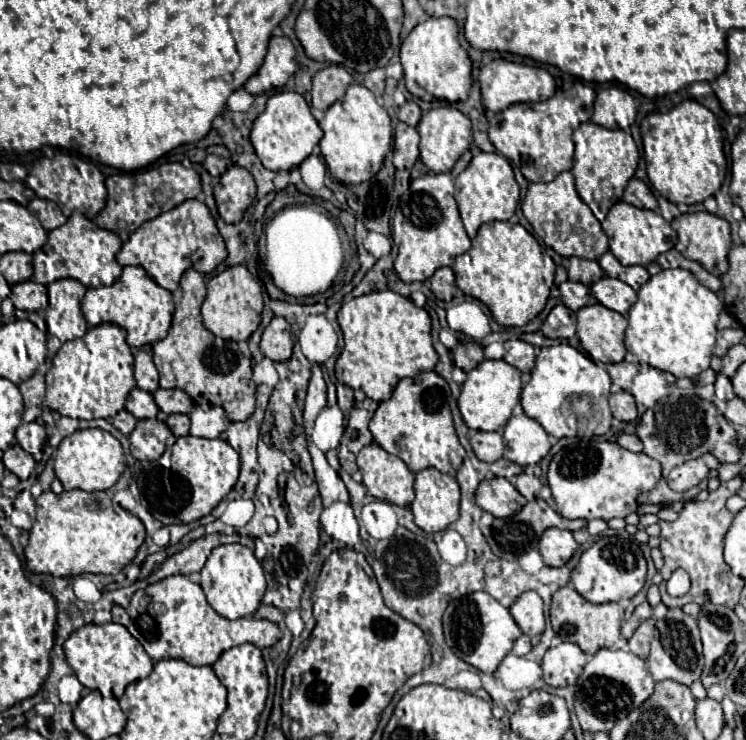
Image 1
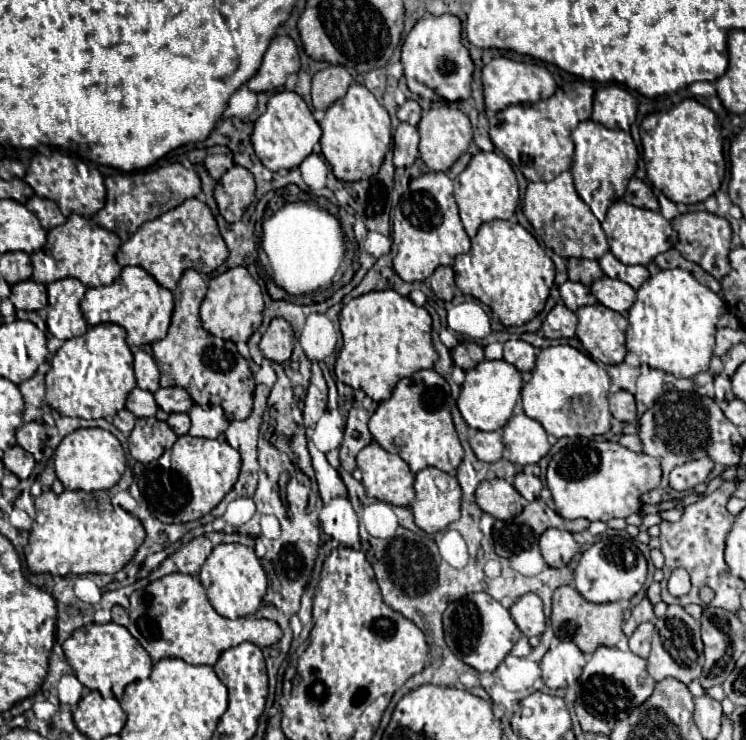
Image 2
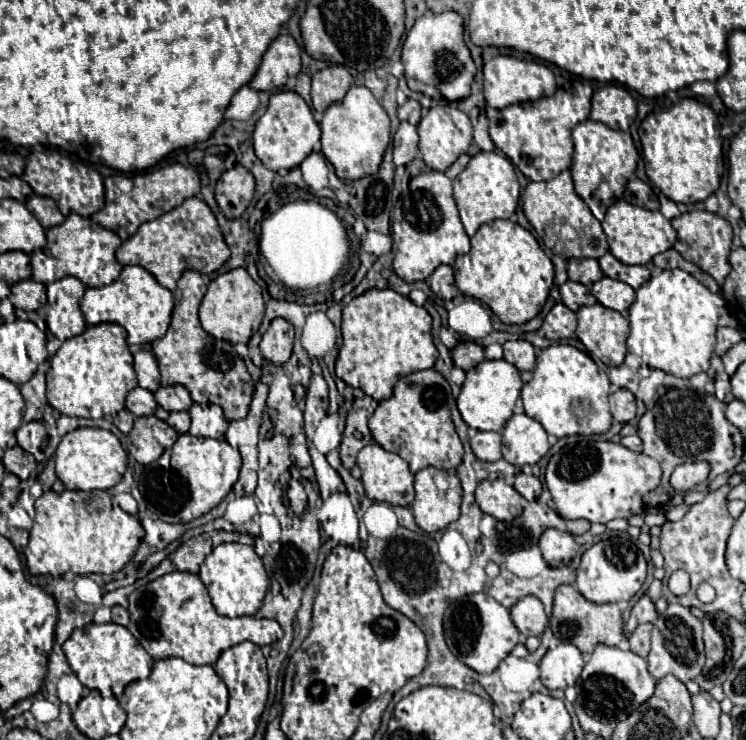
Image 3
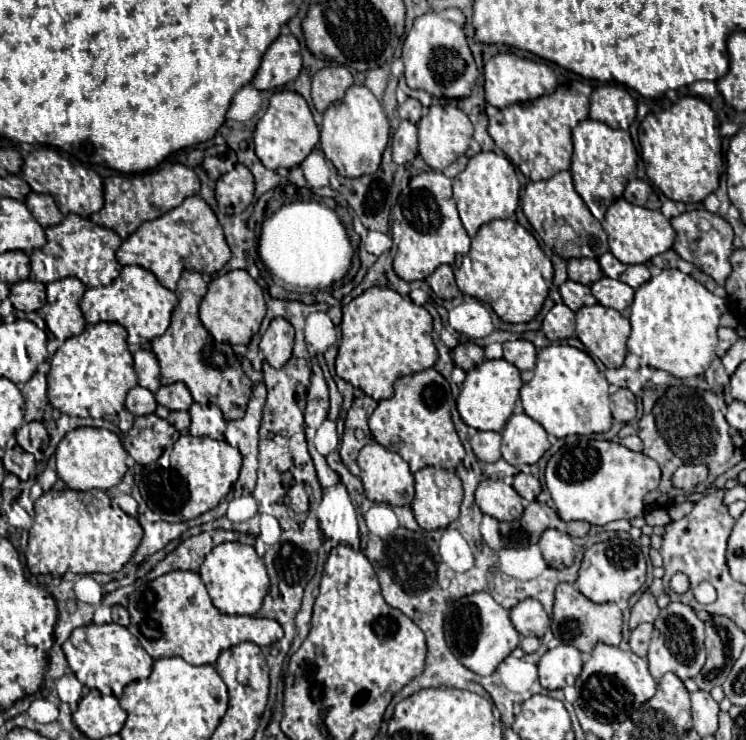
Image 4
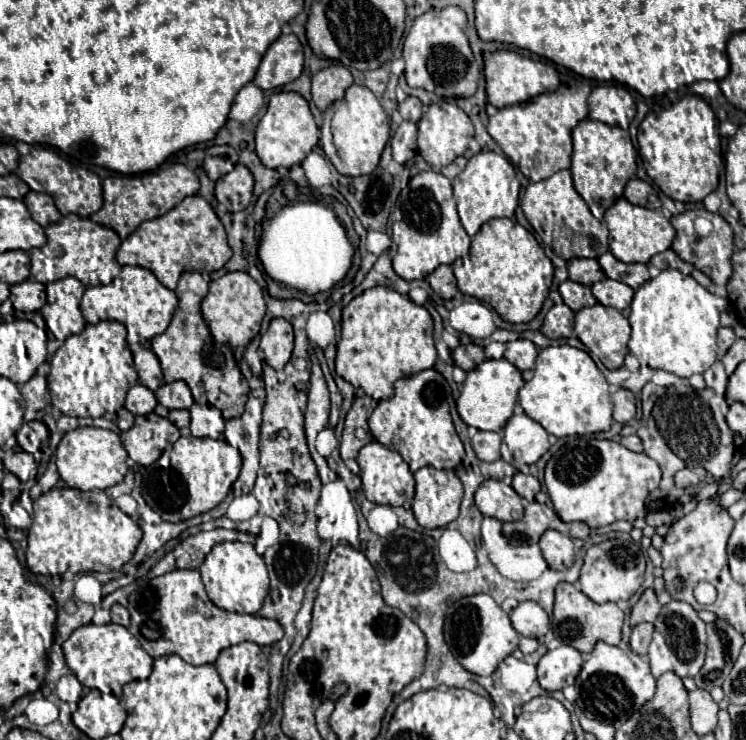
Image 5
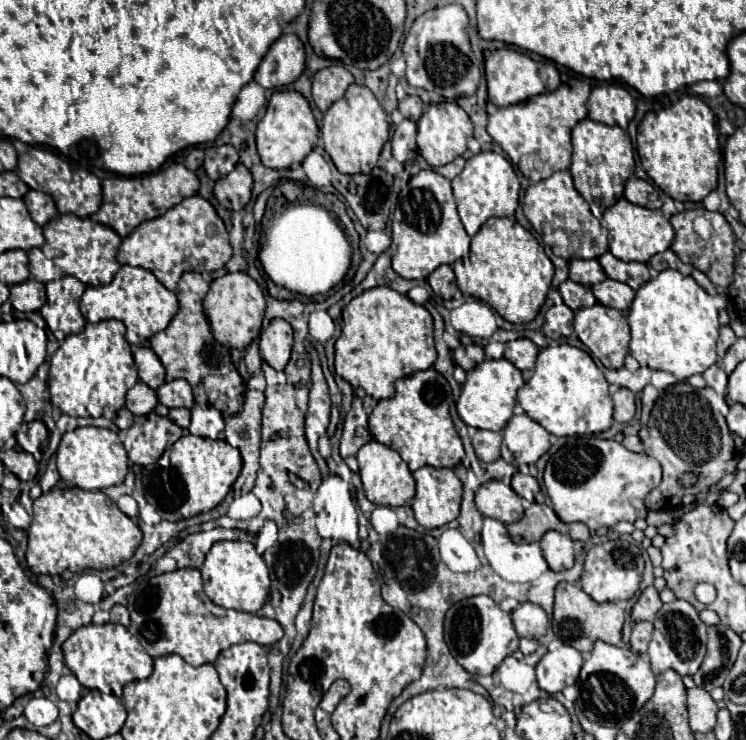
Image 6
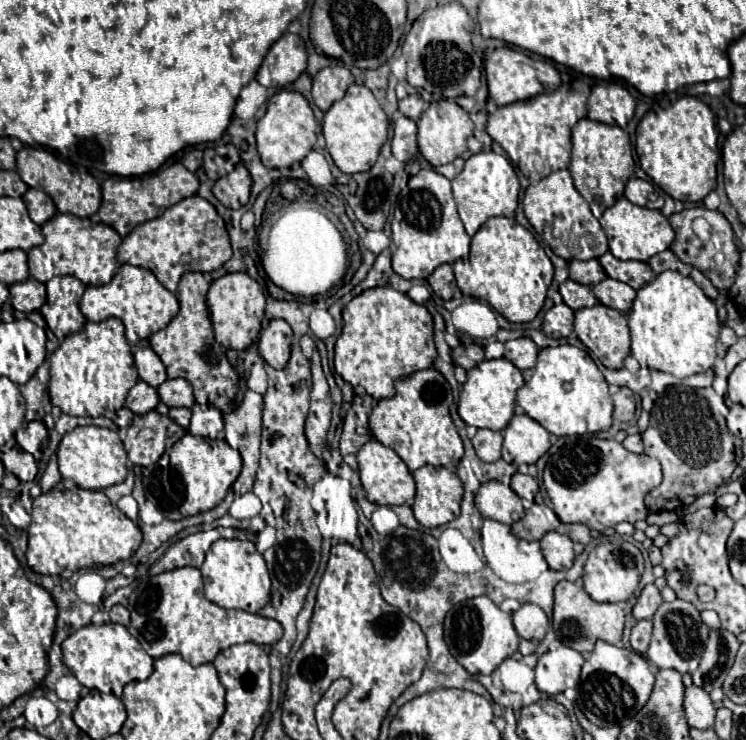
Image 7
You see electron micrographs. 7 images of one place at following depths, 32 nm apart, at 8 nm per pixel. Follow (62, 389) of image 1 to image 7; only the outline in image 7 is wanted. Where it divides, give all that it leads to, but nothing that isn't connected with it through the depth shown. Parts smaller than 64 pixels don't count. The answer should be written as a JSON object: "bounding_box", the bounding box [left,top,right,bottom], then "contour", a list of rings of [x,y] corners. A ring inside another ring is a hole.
{"bounding_box":[50,318,138,418],"contour":[[[118,318],[88,322],[80,332],[68,334],[60,348],[50,356],[50,402],[70,416],[98,418],[124,406],[128,390],[138,382],[130,344],[124,336],[124,324]]]}

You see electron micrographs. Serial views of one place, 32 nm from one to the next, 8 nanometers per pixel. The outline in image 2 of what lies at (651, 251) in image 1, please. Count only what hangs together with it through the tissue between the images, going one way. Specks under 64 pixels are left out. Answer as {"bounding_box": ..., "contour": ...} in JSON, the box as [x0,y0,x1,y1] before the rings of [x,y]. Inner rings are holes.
{"bounding_box":[602,200,678,264],"contour":[[[618,200],[616,204],[612,204],[612,208],[606,214],[606,220],[602,222],[602,228],[608,236],[608,244],[610,244],[610,252],[622,262],[622,264],[650,264],[658,254],[668,252],[670,248],[674,248],[678,236],[674,232],[674,228],[670,226],[670,222],[654,210],[644,210],[644,208],[636,208],[624,200]]]}

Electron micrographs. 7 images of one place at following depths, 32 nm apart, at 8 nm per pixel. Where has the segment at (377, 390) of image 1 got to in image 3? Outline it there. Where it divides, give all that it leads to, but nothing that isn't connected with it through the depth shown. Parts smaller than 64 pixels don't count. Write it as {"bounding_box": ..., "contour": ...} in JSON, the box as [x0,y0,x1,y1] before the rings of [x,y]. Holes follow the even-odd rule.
{"bounding_box":[336,290,438,400],"contour":[[[368,290],[342,310],[342,348],[336,358],[336,376],[374,400],[392,396],[398,378],[432,368],[438,358],[432,342],[432,318],[410,298],[394,290]]]}

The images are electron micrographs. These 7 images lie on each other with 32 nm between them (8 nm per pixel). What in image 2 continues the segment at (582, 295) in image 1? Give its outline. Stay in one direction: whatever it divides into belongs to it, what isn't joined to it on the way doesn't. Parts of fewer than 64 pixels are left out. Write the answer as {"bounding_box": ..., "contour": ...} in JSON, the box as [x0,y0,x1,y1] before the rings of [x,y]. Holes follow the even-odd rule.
{"bounding_box":[560,282,596,310],"contour":[[[564,282],[560,288],[560,296],[562,296],[562,302],[570,308],[570,310],[578,310],[582,306],[588,306],[588,304],[596,304],[596,298],[592,296],[590,288],[580,284],[580,282]]]}

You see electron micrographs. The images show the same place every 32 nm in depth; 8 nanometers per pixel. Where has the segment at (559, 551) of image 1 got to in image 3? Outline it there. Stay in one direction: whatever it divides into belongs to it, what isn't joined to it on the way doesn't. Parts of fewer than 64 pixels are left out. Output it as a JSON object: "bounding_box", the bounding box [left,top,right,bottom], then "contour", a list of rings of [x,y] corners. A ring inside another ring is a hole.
{"bounding_box":[540,528,578,568],"contour":[[[550,528],[540,536],[540,550],[544,560],[552,568],[562,568],[562,566],[568,566],[570,560],[576,556],[578,544],[574,542],[572,534]]]}

